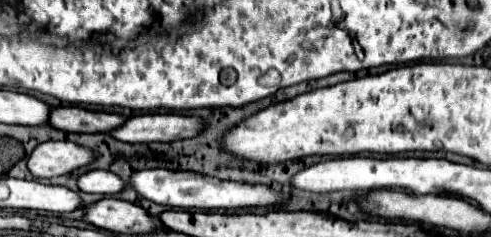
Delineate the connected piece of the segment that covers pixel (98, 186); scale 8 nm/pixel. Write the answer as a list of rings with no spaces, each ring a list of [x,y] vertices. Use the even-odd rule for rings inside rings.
[[[89,171],[77,181],[79,191],[99,193],[99,195],[115,195],[123,189],[123,181],[111,171]]]

